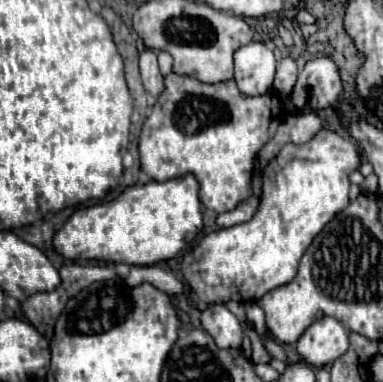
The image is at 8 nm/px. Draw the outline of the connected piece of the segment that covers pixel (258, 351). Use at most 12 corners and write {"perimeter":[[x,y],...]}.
{"perimeter":[[244,330],[252,340],[254,364],[270,362],[260,336],[254,330]]}

